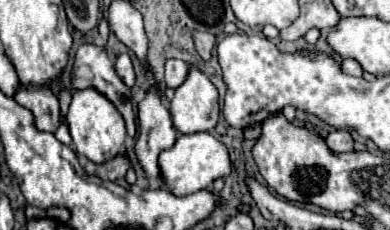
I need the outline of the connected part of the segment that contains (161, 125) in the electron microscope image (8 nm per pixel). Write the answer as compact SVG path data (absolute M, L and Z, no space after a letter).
M146 92L138 102L140 134L136 140L136 156L148 178L158 178L158 154L176 142L178 130L170 120L170 110L162 104L160 96Z

